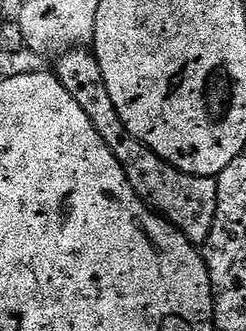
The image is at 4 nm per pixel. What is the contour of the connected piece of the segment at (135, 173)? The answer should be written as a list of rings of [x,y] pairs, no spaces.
[[[87,97],[80,98],[81,109],[88,115],[90,122],[106,146],[113,151],[121,163],[131,190],[140,201],[170,222],[187,240],[194,245],[206,244],[215,222],[216,208],[219,205],[219,184],[216,178],[193,176],[173,168],[162,157],[152,152],[146,144],[136,140],[123,123],[118,109],[110,98],[101,97],[92,103]]]

